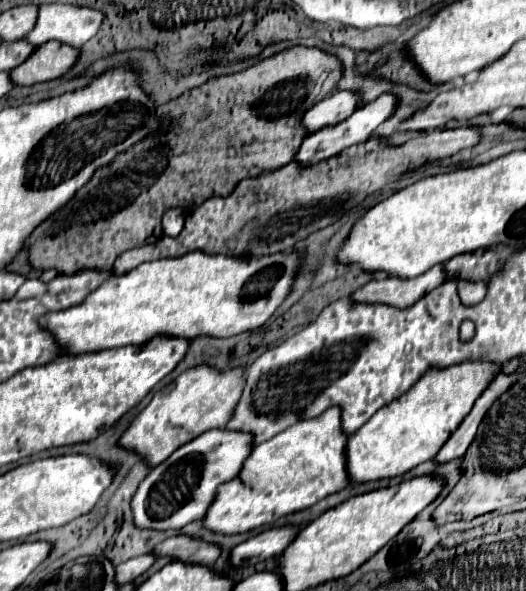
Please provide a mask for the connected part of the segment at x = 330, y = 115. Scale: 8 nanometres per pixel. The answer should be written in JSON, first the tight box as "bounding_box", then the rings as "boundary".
{"bounding_box":[304,91,360,133],"boundary":[[[340,91],[340,93],[334,93],[332,97],[322,99],[320,103],[316,103],[312,109],[304,113],[304,129],[312,133],[320,127],[338,123],[340,119],[348,119],[348,115],[356,111],[358,101],[360,101],[360,95],[352,91]]]}

